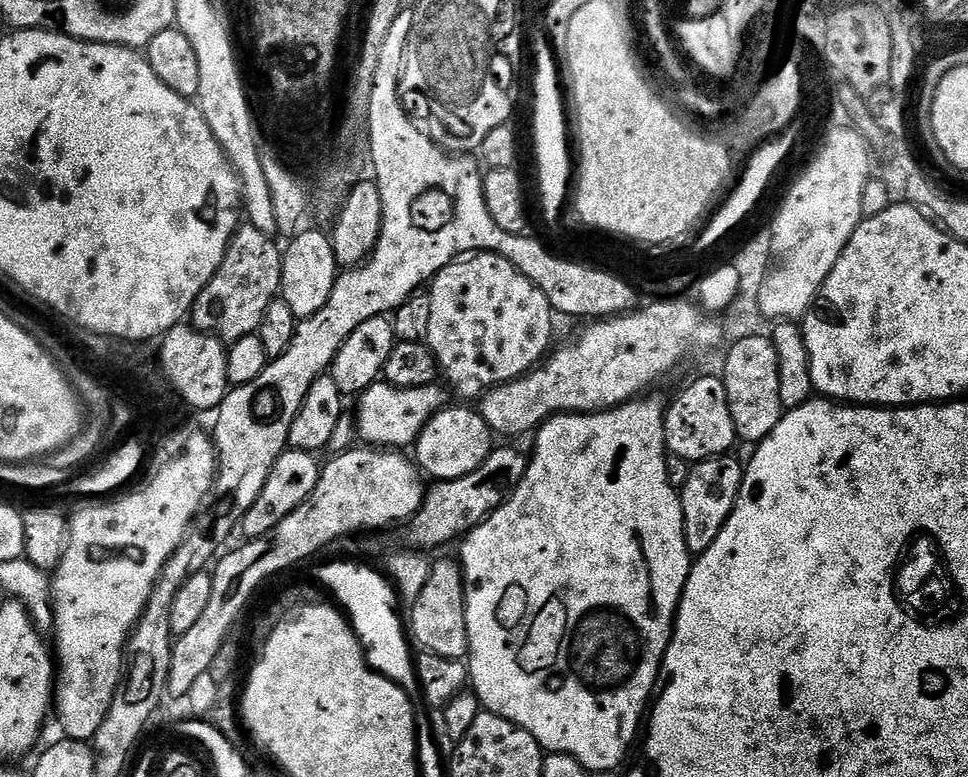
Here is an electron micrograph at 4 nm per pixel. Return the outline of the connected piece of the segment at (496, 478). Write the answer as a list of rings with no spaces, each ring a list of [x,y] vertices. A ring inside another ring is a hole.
[[[496,446],[486,458],[486,462],[478,466],[478,470],[457,480],[433,483],[425,491],[422,506],[412,515],[412,519],[407,521],[403,529],[404,536],[408,539],[407,547],[412,550],[429,550],[428,548],[448,544],[451,540],[456,542],[467,536],[488,515],[508,501],[518,482],[522,482],[528,469],[528,461],[529,457],[525,453],[523,456],[516,448]]]

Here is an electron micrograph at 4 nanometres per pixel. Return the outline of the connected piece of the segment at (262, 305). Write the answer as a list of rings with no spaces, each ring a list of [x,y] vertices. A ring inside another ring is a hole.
[[[251,226],[237,227],[232,241],[228,243],[226,254],[220,263],[220,269],[210,278],[210,282],[198,294],[198,298],[192,304],[190,323],[200,332],[209,332],[231,346],[238,342],[238,338],[246,338],[256,334],[259,330],[263,316],[272,300],[280,296],[280,265],[282,263],[281,245],[276,245],[271,235],[262,233]]]

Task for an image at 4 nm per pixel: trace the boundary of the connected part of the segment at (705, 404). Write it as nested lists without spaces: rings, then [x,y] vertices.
[[[719,375],[698,377],[677,394],[672,405],[667,405],[664,441],[668,443],[669,452],[689,462],[709,460],[733,451],[738,437],[734,430],[734,418],[730,414],[730,402],[726,398],[726,386]]]

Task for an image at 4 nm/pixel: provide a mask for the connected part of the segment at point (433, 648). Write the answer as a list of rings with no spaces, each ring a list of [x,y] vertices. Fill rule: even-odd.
[[[436,560],[430,570],[430,578],[426,578],[426,587],[422,589],[422,595],[418,602],[410,605],[412,612],[412,628],[410,624],[410,636],[416,640],[425,652],[433,652],[442,658],[454,658],[464,660],[468,655],[468,631],[466,630],[466,606],[464,605],[464,571],[460,569],[459,563],[452,560]]]

